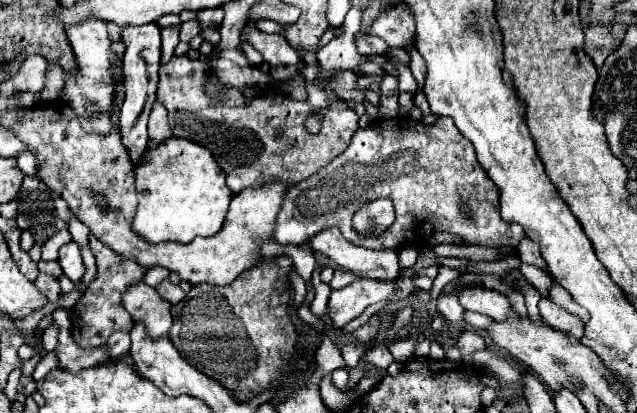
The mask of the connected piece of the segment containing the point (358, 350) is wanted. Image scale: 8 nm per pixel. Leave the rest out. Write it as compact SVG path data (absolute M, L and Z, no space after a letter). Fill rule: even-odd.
M354 342L344 344L344 346L340 348L340 352L342 352L342 356L344 356L344 360L346 360L346 366L348 366L348 368L354 368L354 364L362 358L362 354L364 354L366 350L368 350L368 346L354 344Z

